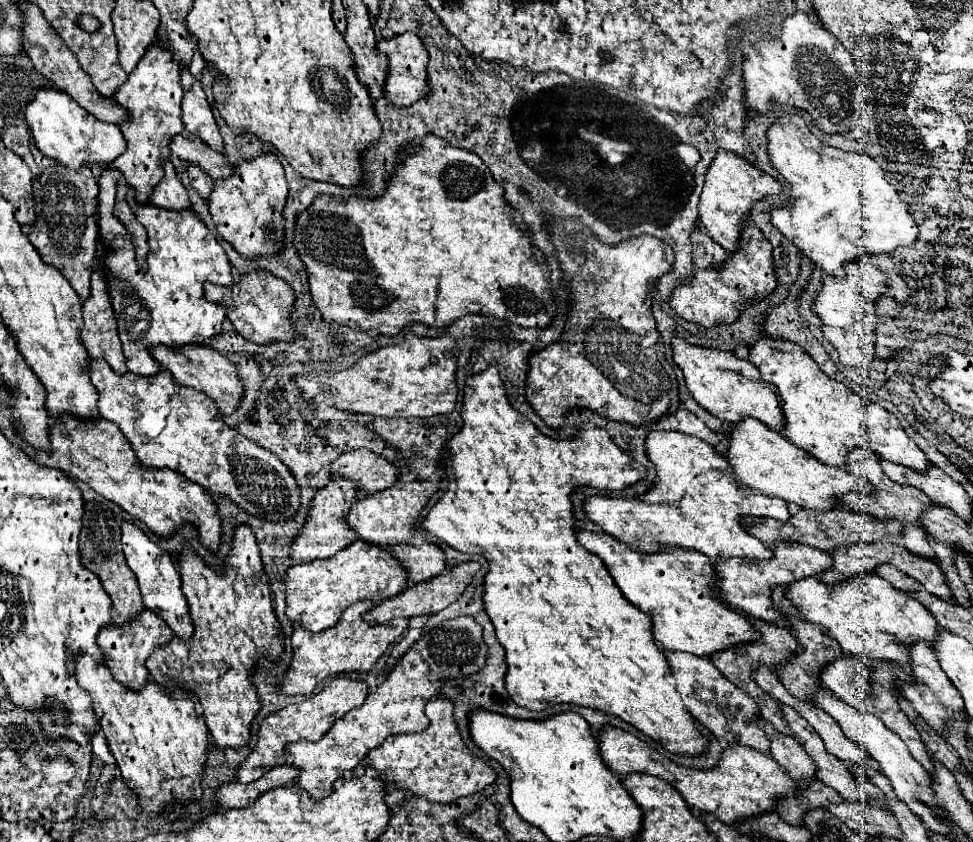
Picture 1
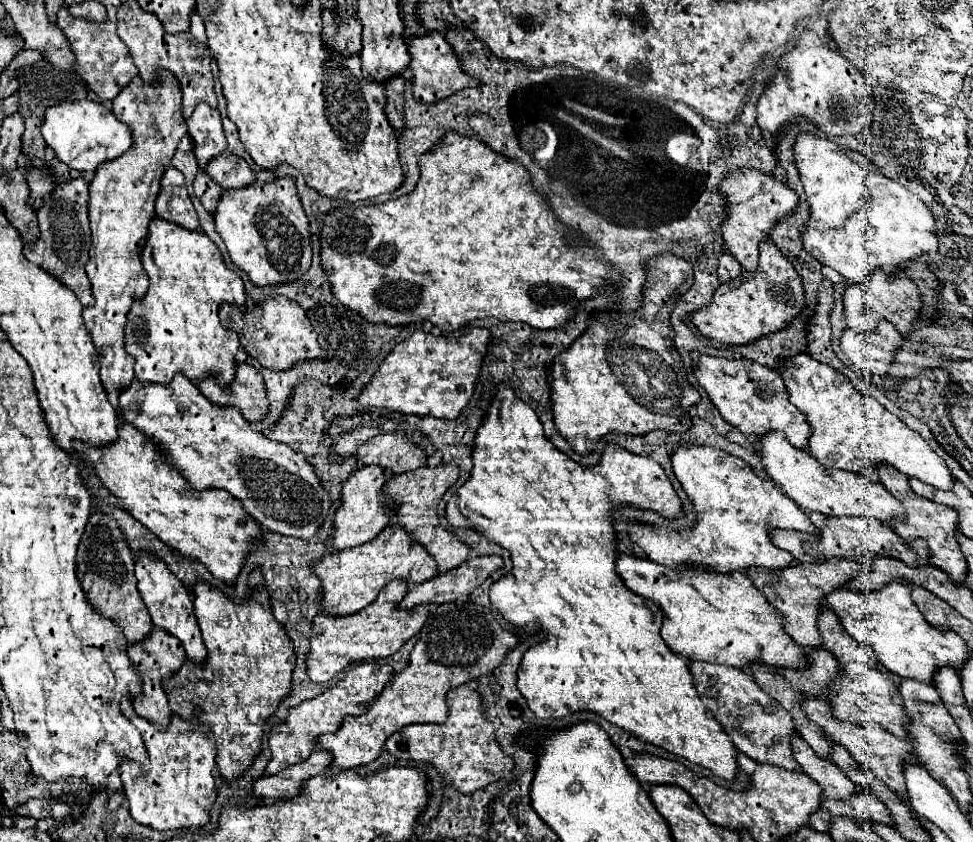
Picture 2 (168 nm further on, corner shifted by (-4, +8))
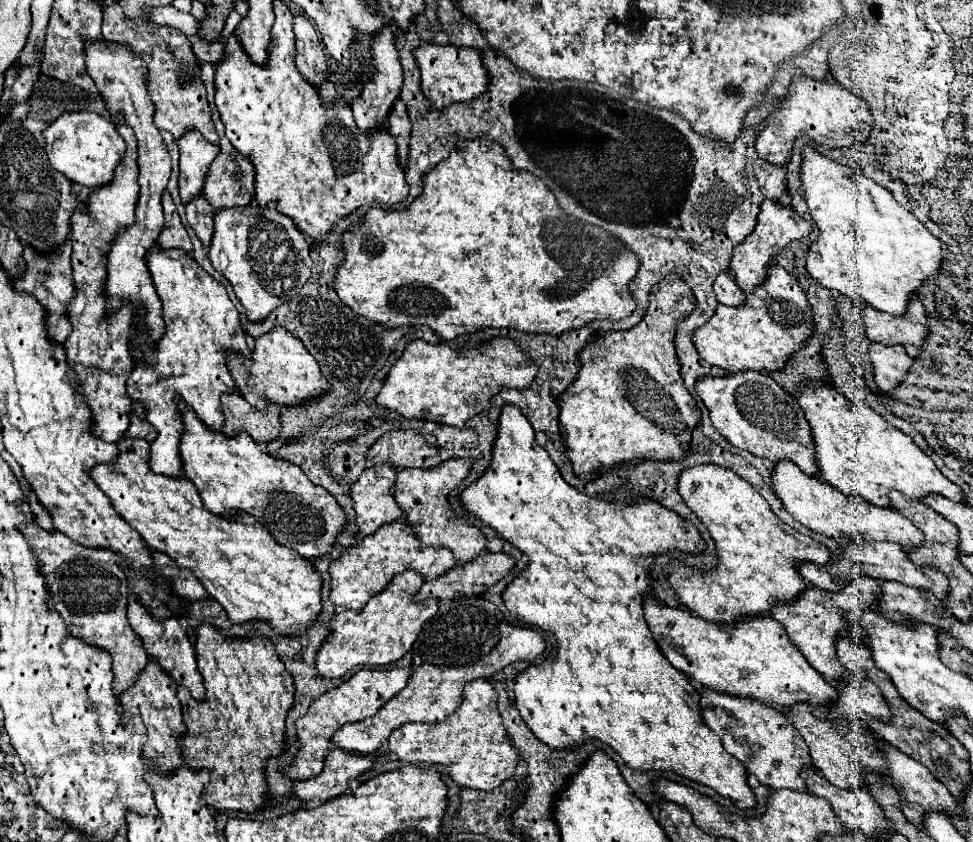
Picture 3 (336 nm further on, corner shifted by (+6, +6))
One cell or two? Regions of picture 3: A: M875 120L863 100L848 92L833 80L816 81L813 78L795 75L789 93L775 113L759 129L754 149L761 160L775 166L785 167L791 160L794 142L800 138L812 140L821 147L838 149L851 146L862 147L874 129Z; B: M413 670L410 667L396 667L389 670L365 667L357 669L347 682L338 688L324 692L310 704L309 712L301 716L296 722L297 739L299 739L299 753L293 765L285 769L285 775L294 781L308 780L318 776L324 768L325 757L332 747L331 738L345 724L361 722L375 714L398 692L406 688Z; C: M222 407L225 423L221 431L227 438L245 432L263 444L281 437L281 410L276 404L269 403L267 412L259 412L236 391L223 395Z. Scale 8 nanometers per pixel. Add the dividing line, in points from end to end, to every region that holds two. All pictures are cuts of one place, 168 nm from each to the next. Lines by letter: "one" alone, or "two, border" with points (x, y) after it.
A: one
B: one
C: one

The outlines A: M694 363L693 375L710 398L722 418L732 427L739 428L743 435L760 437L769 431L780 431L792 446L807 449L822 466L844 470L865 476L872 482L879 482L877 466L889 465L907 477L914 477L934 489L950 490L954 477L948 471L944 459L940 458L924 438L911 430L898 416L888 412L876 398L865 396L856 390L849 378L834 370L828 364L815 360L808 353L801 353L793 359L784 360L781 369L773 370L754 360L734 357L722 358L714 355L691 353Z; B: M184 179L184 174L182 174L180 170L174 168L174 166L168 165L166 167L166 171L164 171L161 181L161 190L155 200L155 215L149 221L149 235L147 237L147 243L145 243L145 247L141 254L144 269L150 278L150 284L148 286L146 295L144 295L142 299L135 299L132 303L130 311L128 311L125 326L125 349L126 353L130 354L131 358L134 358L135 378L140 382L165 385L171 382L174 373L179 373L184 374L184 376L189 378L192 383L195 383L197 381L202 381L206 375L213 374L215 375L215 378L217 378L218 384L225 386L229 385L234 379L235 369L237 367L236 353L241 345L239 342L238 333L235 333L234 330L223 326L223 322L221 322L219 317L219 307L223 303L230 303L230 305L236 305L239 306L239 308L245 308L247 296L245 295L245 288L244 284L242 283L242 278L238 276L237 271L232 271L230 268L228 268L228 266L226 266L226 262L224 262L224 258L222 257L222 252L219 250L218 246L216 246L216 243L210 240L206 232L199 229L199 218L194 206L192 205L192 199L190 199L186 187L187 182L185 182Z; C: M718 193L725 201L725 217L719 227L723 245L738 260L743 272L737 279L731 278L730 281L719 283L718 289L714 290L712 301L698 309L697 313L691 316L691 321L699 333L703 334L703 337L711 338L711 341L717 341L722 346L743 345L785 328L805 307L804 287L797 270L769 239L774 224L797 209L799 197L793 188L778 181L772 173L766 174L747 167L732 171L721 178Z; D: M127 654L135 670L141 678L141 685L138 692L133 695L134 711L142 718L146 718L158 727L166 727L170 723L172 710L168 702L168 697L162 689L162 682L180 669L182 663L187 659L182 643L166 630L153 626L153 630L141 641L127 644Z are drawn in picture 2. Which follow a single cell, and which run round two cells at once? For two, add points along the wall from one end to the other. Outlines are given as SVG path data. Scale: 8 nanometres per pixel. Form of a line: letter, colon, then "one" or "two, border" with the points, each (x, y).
A: two, border (779, 370), (789, 401), (805, 417), (809, 426), (807, 448)
B: two, border (155, 215), (164, 220), (171, 220), (184, 228), (199, 230)
C: two, border (768, 239), (765, 238), (758, 245), (756, 266), (752, 270), (743, 271)
D: one

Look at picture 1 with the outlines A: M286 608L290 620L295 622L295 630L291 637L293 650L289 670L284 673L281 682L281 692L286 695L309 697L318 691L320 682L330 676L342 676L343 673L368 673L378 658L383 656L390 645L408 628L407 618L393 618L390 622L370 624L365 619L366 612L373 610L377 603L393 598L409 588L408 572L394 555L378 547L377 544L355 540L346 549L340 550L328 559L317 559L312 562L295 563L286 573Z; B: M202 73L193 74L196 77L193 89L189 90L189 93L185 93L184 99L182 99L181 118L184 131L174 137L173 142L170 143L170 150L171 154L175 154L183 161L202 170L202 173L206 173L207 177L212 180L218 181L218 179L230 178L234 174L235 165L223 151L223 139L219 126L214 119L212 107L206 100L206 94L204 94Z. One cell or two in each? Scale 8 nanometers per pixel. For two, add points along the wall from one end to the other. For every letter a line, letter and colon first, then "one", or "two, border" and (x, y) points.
A: two, border (375, 604), (369, 598), (352, 603), (336, 623), (321, 631), (311, 631), (296, 624)
B: two, border (184, 129), (199, 137), (212, 149), (223, 152)

